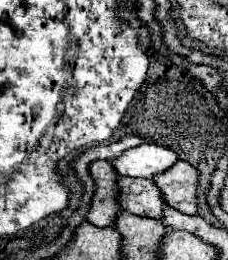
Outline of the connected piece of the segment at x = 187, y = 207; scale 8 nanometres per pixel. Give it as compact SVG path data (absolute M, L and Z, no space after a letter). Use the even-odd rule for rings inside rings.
M176 160L168 170L158 172L154 178L164 204L180 210L182 214L196 214L196 184L198 172L184 160Z

